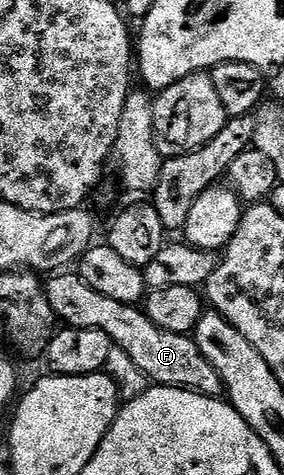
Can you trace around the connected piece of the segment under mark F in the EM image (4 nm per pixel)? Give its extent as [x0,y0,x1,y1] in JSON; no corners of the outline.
[47,270,222,397]

